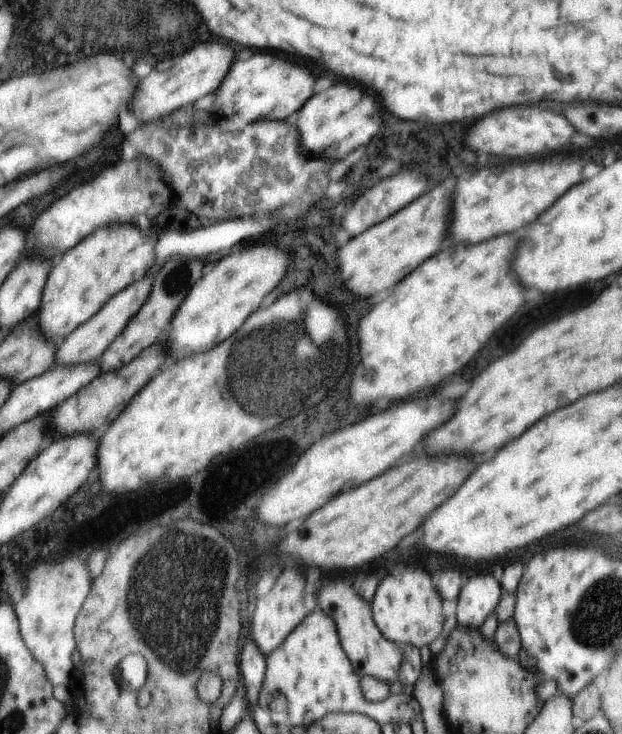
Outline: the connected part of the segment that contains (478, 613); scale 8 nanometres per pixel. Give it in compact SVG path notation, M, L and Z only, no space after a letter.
M492 574L471 576L457 596L456 618L458 627L478 627L495 612L502 596L501 584Z

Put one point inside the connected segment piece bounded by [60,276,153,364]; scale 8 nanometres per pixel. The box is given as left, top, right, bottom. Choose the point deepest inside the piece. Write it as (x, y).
(89, 343)

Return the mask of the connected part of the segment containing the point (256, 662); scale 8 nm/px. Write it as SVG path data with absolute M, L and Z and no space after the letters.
M248 636L246 644L240 654L239 669L242 680L247 690L247 700L250 708L258 704L259 692L262 690L262 683L266 674L265 654L260 647Z

